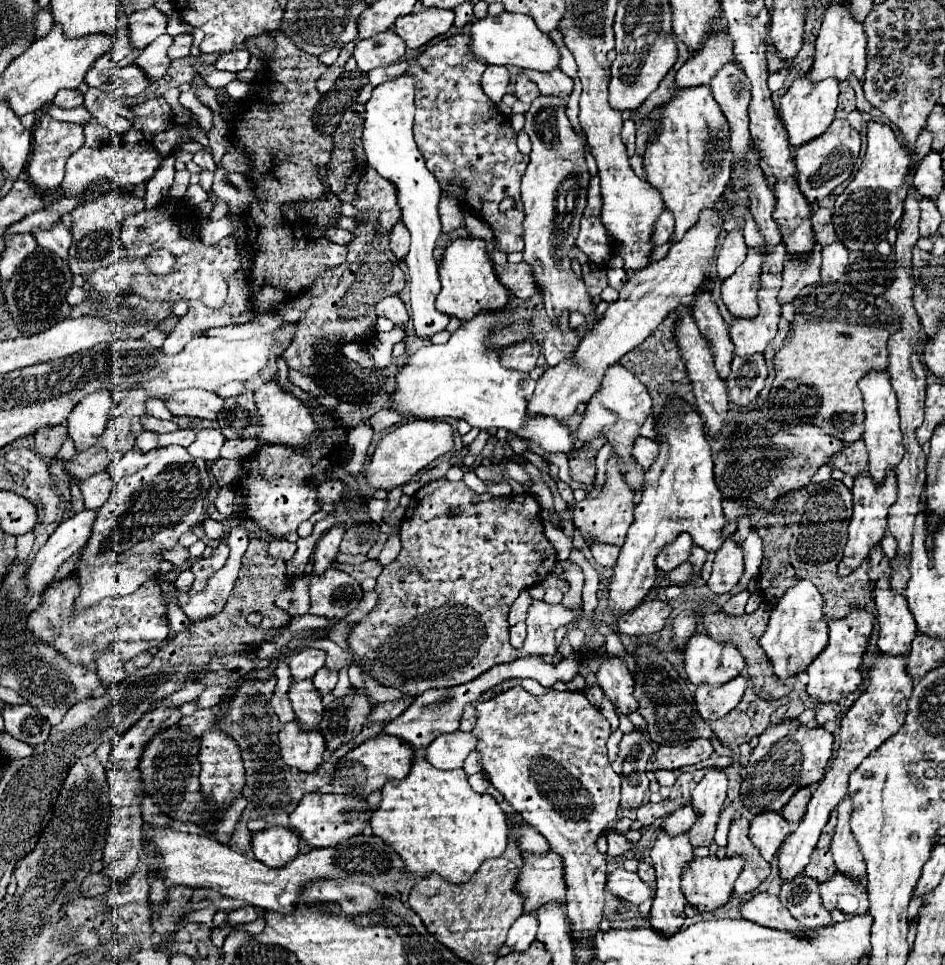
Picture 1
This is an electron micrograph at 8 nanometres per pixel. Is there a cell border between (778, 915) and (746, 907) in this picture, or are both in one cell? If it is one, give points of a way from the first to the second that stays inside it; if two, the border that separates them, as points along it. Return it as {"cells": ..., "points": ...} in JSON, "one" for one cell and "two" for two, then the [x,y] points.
{"cells":"one","points":[[762,914]]}

